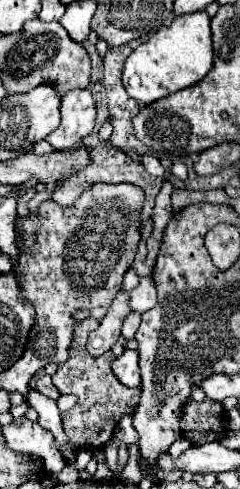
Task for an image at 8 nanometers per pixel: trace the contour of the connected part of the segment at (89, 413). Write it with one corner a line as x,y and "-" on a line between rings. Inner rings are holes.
96,318
82,320
74,330
74,342
70,348
70,358
62,366
58,366
56,374
52,376
54,386
60,394
74,394
78,398
76,406
68,412
62,412
62,428
68,436
68,442
60,448
60,454
68,464
76,460
76,452
80,448
104,448
106,442
112,438
112,432
120,418
124,414
134,414
140,402
141,387
131,389
118,382
118,378
112,374
110,364
116,360
112,352
102,354
100,358
94,358
86,350
86,340
92,330
98,328

